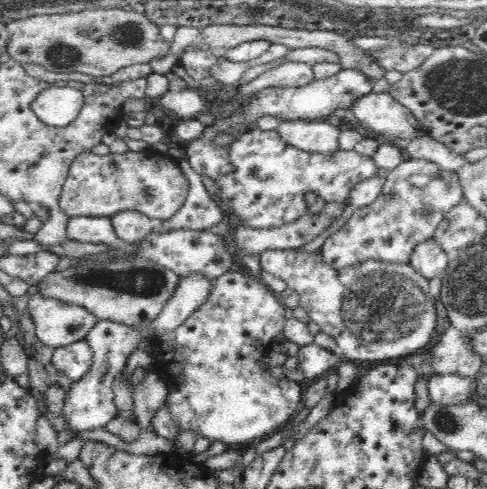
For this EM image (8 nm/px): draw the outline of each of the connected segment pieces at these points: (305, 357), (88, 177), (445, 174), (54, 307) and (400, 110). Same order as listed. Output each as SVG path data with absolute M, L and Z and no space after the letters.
M314 342L308 346L300 346L298 357L298 368L304 372L305 379L313 382L323 376L330 368L345 361L339 355L316 345Z
M151 146L140 152L128 150L101 156L89 151L74 158L59 196L59 206L69 217L113 217L122 211L135 210L152 219L165 221L176 214L188 193L189 180L177 159Z
M426 159L404 161L400 166L387 173L382 192L376 198L376 202L370 206L355 209L345 225L327 238L320 249L324 263L328 264L330 269L334 268L338 271L359 266L367 260L409 264L414 250L422 242L427 242L434 237L434 230L442 222L445 214L463 200L464 191L462 190L462 183L458 179L458 173L442 170L440 166Z
M38 292L28 299L28 312L40 344L60 348L85 339L99 321L82 306L42 297Z
M370 92L357 98L349 115L379 136L400 138L403 143L423 137L427 130L421 128L417 118L402 106L389 92Z

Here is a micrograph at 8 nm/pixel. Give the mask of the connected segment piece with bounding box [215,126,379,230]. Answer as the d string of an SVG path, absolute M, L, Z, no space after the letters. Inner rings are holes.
M260 127L250 128L239 136L229 147L229 161L232 170L215 180L216 186L220 189L216 196L217 203L227 211L230 219L250 228L280 228L284 224L290 224L294 220L306 216L306 214L320 214L324 205L328 202L348 203L350 190L354 186L376 176L378 167L372 160L358 154L354 149L342 151L338 149L333 155L324 155L320 152L305 151L286 142L277 129L272 131L262 131ZM308 192L316 192L319 198L314 204L308 205L304 196Z

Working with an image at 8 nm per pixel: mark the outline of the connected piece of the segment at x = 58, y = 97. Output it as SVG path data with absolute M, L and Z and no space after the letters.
M60 83L42 90L32 102L32 111L44 124L62 129L76 120L82 106L82 91L70 83Z

